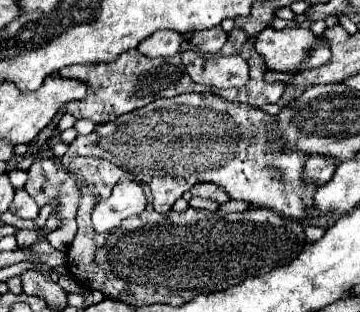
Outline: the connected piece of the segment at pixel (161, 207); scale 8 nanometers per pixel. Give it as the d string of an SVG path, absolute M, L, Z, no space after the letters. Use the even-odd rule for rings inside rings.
M188 93L172 99L158 99L142 109L118 117L116 121L98 125L90 135L78 135L60 162L36 159L28 169L24 189L38 207L52 203L52 213L60 213L60 227L62 221L76 217L75 210L80 199L70 199L70 177L58 171L76 155L90 155L108 159L142 177L142 183L152 189L152 205L158 213L168 213L176 199L180 199L192 185L212 181L220 185L230 199L242 199L256 207L272 209L288 219L304 221L308 217L308 209L314 207L312 197L316 193L314 185L300 179L308 155L300 151L278 151L284 145L268 133L270 119L272 115L256 107L224 103L224 99L210 93ZM270 167L278 169L280 175L272 175Z

